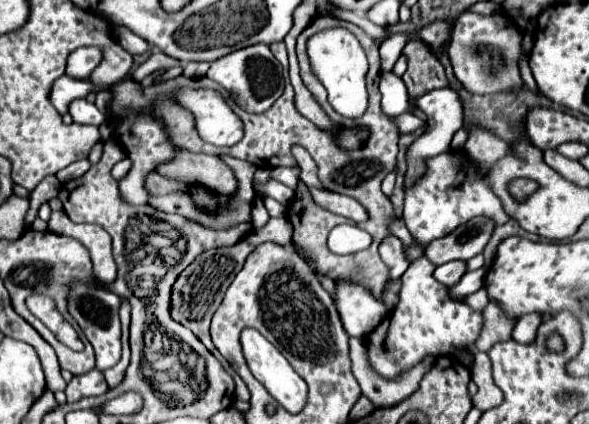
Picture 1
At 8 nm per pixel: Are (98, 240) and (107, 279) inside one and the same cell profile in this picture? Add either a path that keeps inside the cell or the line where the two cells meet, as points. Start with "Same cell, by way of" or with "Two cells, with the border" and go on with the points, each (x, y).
Same cell, by way of (99, 268)

